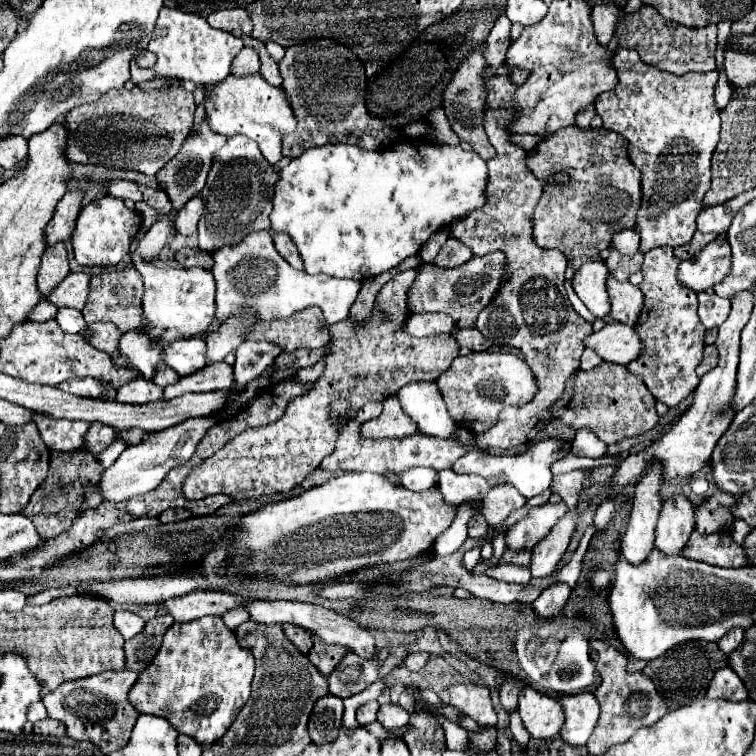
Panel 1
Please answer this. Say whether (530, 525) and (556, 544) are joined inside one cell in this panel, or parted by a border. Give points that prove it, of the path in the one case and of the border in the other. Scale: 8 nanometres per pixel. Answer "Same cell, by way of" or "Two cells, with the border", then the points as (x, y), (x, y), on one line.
Two cells, with the border (530, 551), (551, 532), (555, 524), (558, 524), (558, 521), (563, 519), (563, 516), (566, 516), (568, 511)

